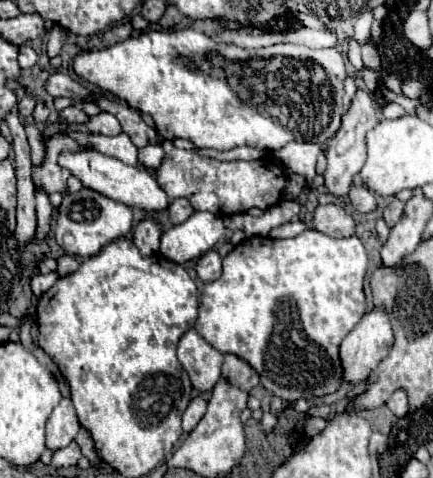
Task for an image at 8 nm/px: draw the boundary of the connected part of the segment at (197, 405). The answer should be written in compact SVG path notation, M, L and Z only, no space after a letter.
M195 397L183 413L183 431L189 433L203 419L205 411L207 411L207 403L201 397Z

